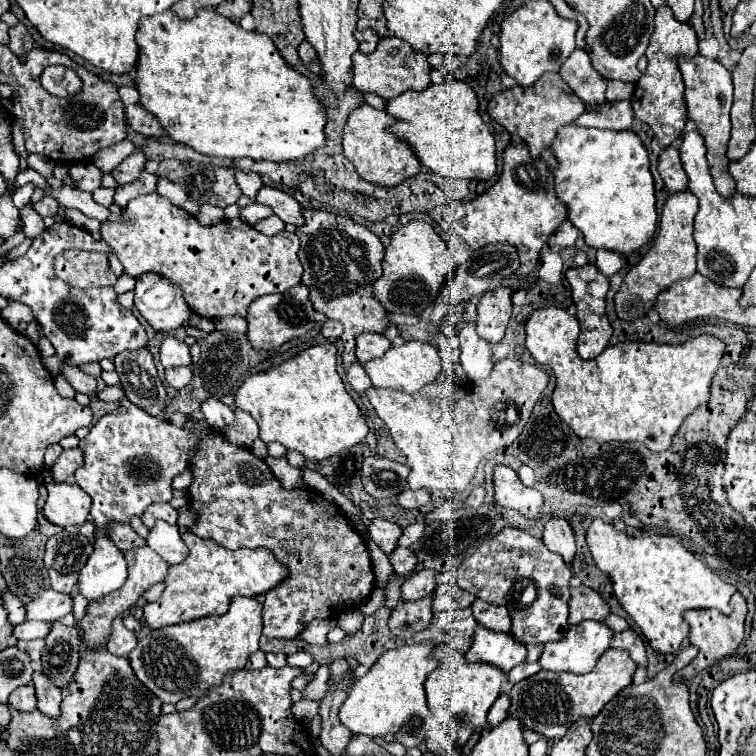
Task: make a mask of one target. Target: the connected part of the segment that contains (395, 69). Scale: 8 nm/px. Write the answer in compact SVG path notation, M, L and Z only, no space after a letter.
M396 36L382 38L378 42L378 48L372 54L354 52L354 88L360 92L374 92L382 98L394 98L404 90L424 90L430 86L430 62L428 54L414 52L410 44L404 40L398 40Z

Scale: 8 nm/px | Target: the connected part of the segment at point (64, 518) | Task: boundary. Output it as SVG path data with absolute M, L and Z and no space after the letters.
M48 484L44 516L56 526L80 526L88 520L90 496L78 484Z

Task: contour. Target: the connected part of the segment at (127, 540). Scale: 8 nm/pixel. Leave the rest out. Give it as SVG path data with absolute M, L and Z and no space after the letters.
M112 524L110 528L110 536L112 540L116 542L116 546L122 550L122 552L128 552L130 548L142 548L146 546L146 540L140 538L130 524Z

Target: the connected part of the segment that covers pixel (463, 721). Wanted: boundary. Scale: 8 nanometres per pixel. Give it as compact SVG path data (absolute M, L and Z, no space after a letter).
M438 646L436 656L440 658L440 666L428 674L426 678L426 696L428 696L428 708L434 714L434 718L452 718L454 722L454 734L458 738L458 744L466 744L470 736L488 722L488 710L496 702L502 684L506 682L506 676L500 668L482 664L482 662L466 662L464 654L450 646Z

